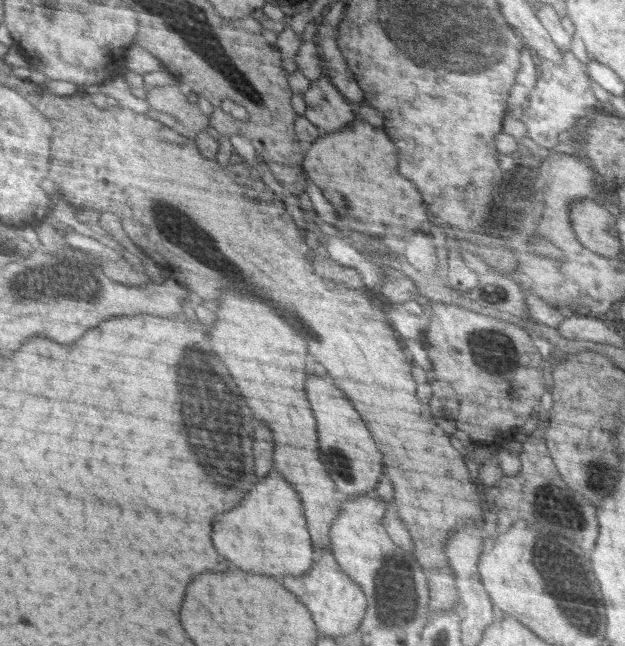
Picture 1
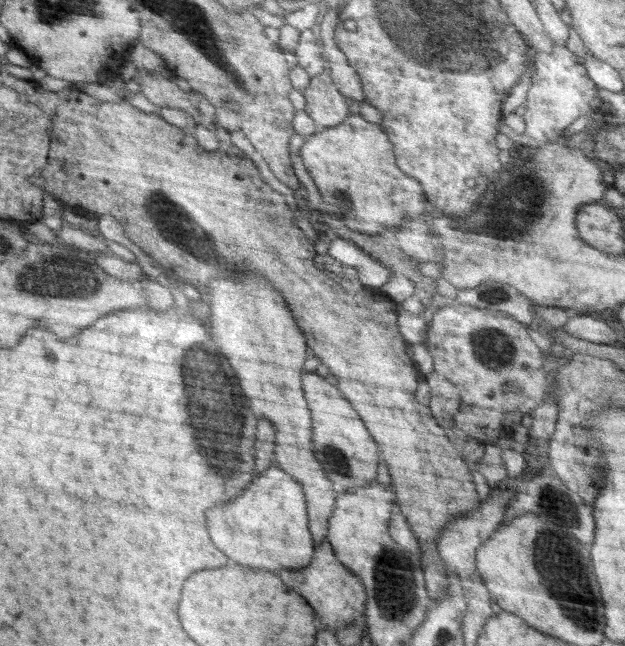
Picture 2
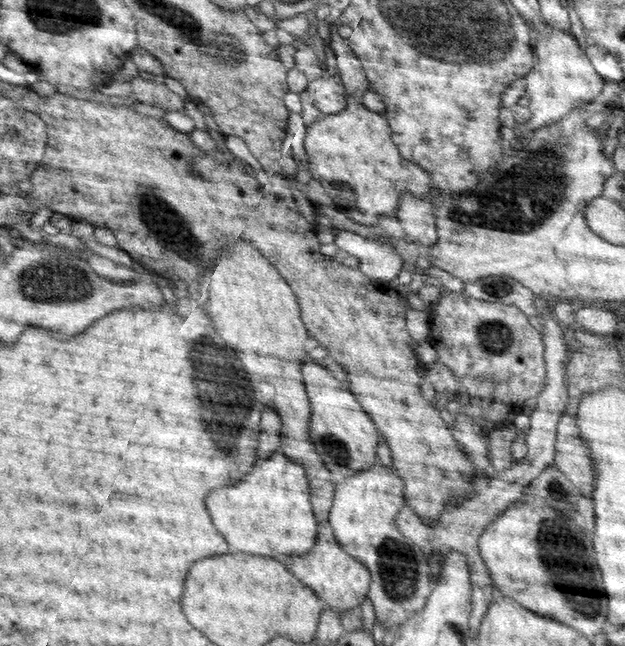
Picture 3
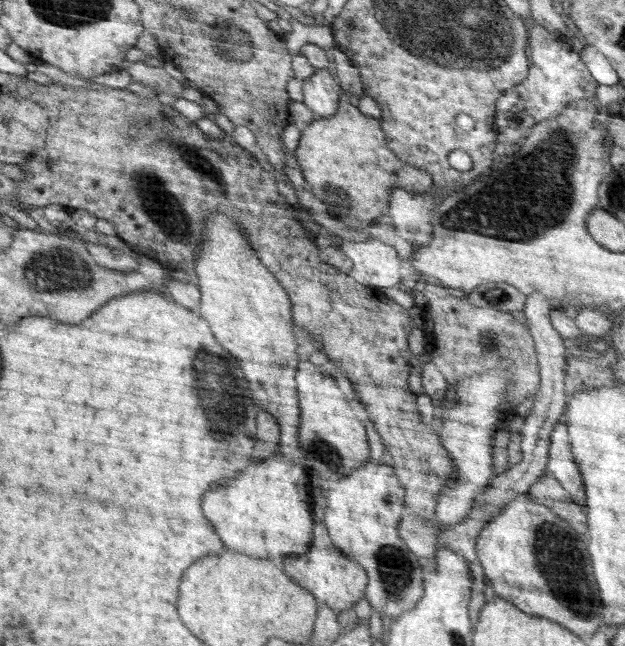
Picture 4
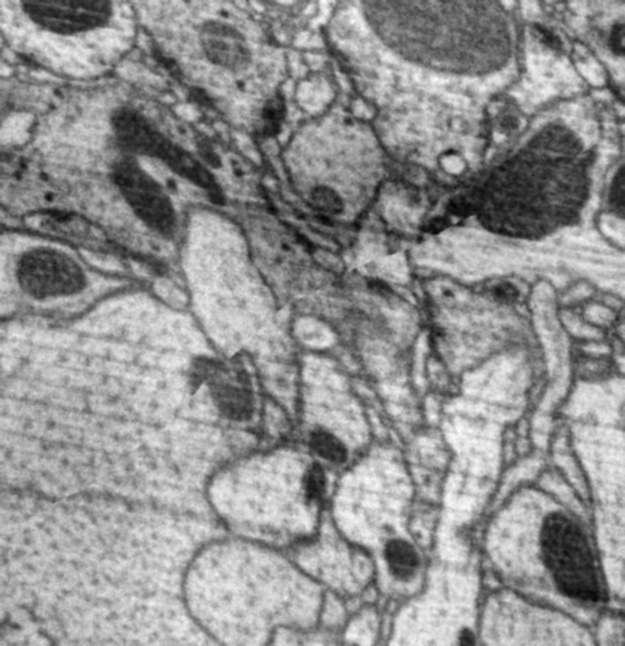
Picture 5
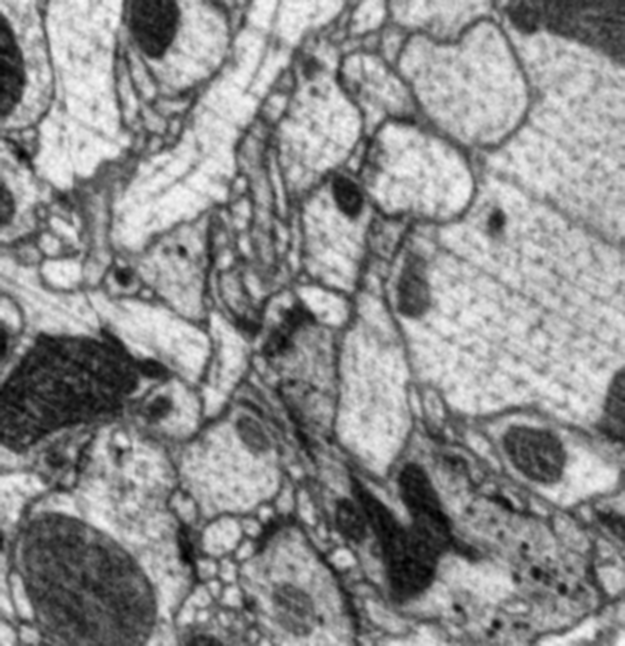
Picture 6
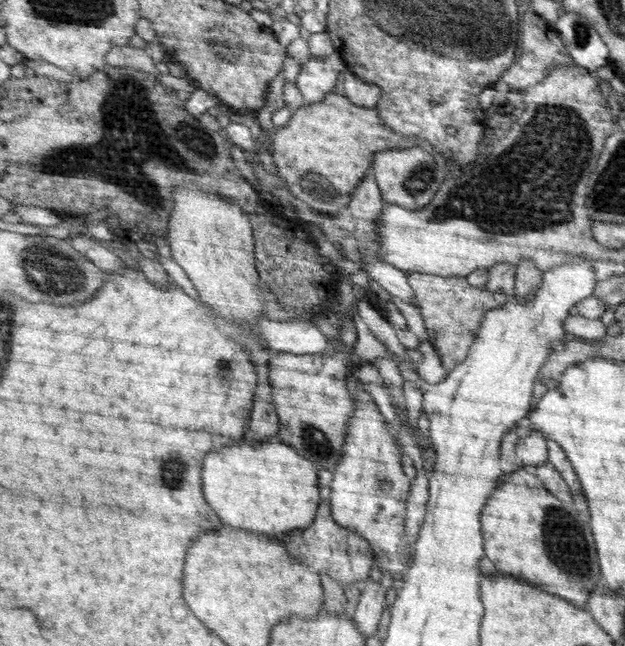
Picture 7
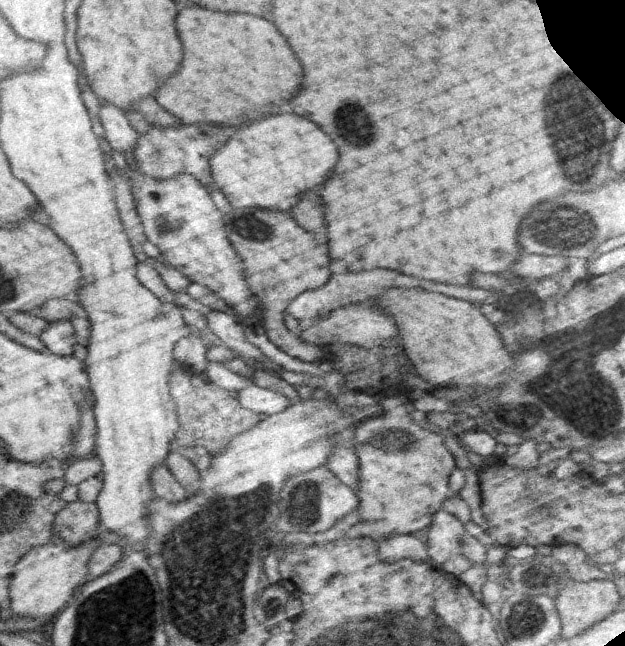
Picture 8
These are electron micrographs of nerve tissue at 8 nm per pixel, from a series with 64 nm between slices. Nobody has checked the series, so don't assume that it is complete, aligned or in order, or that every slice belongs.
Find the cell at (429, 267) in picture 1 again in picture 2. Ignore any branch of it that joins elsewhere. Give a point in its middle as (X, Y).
(412, 237)

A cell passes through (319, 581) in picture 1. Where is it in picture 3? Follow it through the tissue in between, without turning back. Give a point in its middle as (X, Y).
(343, 583)

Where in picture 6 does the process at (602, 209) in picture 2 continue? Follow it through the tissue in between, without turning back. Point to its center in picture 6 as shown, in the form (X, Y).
(5, 314)

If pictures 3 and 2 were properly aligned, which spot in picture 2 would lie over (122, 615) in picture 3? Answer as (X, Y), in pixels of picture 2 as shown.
(118, 623)

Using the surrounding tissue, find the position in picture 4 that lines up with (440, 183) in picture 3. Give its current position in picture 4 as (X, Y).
(436, 191)

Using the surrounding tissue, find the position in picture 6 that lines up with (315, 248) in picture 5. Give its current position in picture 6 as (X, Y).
(275, 387)

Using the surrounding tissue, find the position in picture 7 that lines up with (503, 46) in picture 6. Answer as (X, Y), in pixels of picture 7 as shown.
(229, 643)

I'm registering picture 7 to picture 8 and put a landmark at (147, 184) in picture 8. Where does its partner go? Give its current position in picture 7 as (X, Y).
(375, 529)

